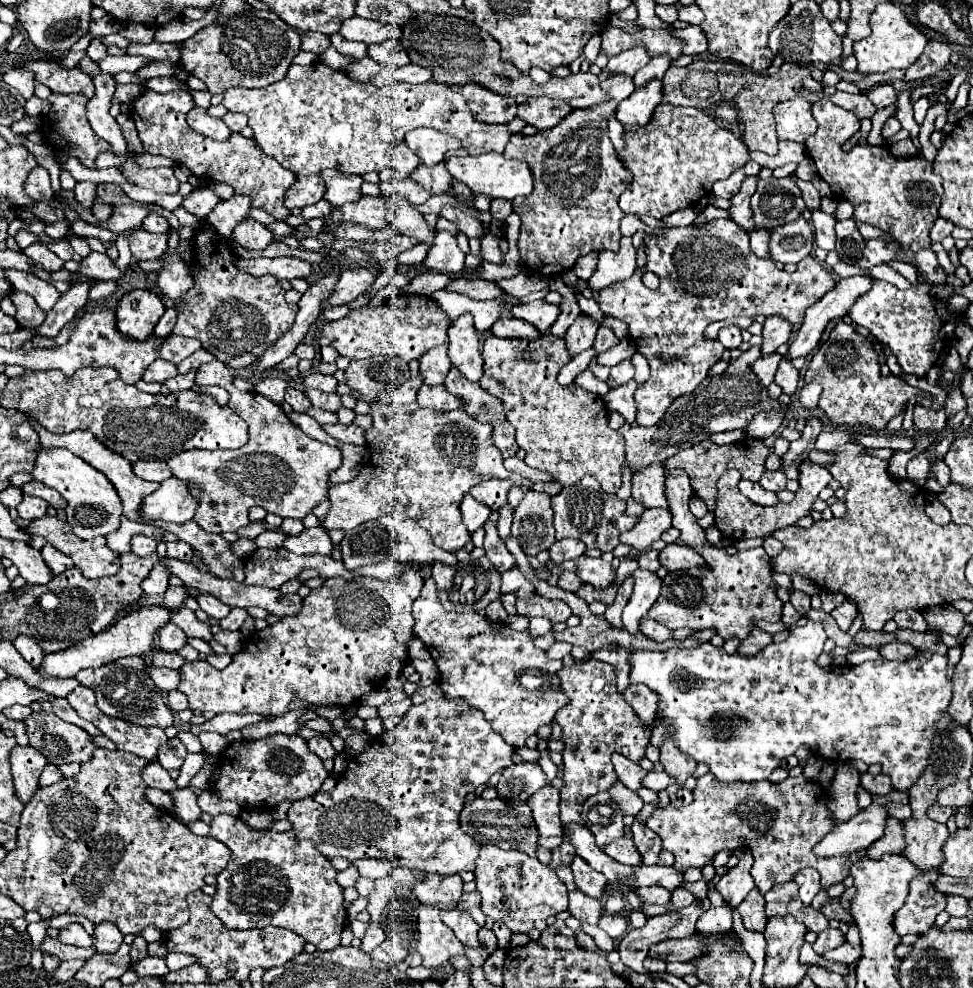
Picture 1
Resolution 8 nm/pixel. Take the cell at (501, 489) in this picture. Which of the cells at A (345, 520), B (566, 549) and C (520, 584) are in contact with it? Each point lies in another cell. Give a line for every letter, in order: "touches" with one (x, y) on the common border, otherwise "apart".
A: touches (492, 478)
B: apart
C: apart

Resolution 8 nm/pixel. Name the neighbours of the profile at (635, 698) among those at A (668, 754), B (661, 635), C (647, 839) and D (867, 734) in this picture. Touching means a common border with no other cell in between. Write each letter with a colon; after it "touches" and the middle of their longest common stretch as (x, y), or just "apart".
A: apart
B: apart
C: apart
D: touches (655, 694)

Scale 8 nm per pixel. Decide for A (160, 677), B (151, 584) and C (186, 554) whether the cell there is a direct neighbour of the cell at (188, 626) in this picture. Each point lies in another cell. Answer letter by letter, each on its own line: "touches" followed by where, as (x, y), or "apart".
A: apart
B: apart
C: apart

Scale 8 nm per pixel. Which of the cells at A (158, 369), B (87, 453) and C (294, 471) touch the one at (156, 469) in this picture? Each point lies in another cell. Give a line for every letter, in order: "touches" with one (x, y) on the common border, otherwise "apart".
A: apart
B: touches (141, 477)
C: touches (169, 467)

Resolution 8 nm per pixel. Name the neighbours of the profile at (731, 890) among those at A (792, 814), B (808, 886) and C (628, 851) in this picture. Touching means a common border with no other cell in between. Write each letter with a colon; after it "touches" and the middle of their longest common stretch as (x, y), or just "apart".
A: touches (752, 863)
B: apart
C: apart

